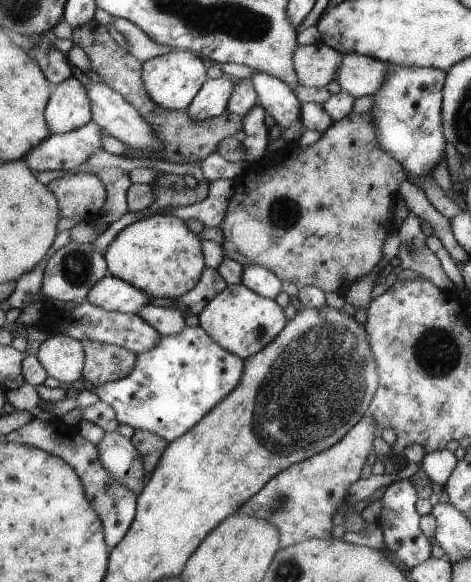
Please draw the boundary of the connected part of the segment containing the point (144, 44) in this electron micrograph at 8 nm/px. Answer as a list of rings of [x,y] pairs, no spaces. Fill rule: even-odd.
[[[120,17],[113,18],[114,20],[110,23],[110,26],[123,34],[124,40],[128,44],[127,51],[135,59],[139,59],[141,63],[175,50],[171,46],[159,45],[150,40],[133,22]]]

